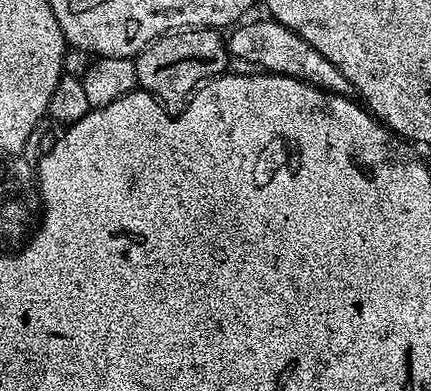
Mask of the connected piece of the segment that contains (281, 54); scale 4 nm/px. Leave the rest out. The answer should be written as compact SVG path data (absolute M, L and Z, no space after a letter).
M262 18L255 19L252 23L240 22L230 32L232 35L226 36L228 52L234 58L236 55L237 58L244 59L247 63L256 63L259 66L256 68L272 75L301 79L317 89L328 91L334 95L351 97L356 94L354 85L347 80L345 73L341 73L341 69L337 69L337 65L333 65L333 61L328 61L321 53L317 53L317 49L313 49L313 45L309 45L309 41L305 41L305 37L301 37L293 29L281 25L276 19Z

